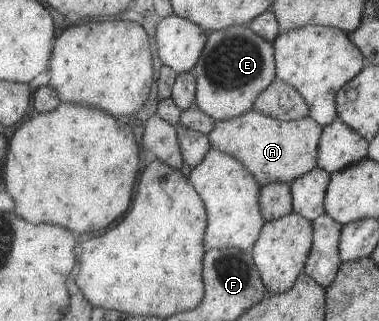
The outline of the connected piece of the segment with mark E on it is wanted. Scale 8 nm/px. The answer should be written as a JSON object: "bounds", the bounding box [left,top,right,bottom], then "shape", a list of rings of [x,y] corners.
{"bounds":[193,25,277,122],"shape":[[[248,25],[209,32],[205,52],[193,72],[197,76],[195,106],[216,122],[237,118],[253,111],[258,96],[277,80],[274,43],[259,36]]]}

